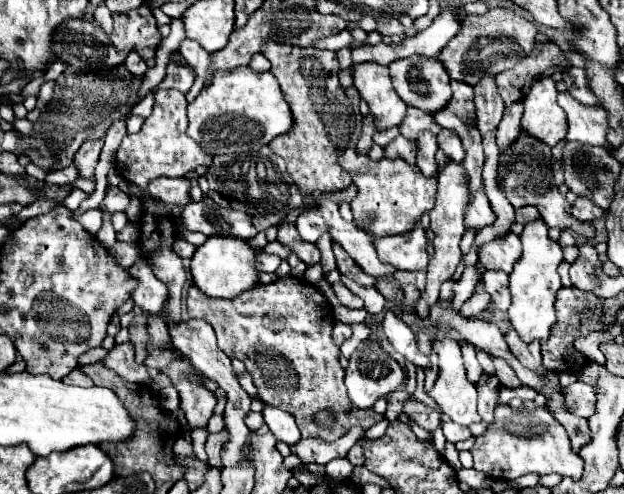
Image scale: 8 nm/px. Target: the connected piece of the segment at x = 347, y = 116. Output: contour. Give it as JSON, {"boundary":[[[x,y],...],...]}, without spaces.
{"boundary":[[[268,42],[262,54],[272,62],[270,72],[278,78],[294,114],[294,128],[284,136],[274,138],[268,144],[270,150],[286,160],[288,174],[302,194],[346,190],[352,180],[350,174],[338,166],[338,158],[346,150],[346,142],[356,126],[356,118],[352,104],[338,82],[340,66],[336,54],[330,50],[320,50],[314,52],[312,58],[304,48],[282,46],[274,42]]]}

